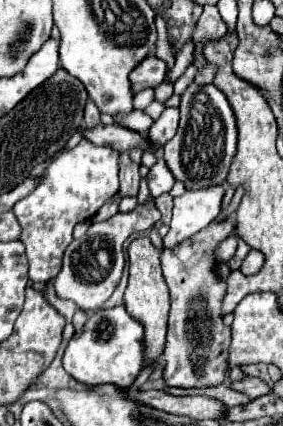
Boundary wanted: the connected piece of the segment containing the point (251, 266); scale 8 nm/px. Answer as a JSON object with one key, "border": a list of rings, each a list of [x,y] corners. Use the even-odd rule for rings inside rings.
{"border":[[[255,249],[247,254],[240,267],[241,272],[246,276],[257,274],[265,261],[264,255]]]}

